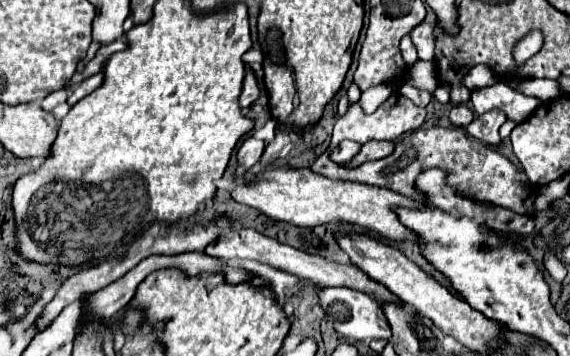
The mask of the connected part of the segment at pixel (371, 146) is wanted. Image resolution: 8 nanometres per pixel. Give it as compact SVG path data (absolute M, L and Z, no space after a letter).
M369 141L361 147L359 155L347 163L347 167L355 167L359 163L365 163L365 161L371 161L371 159L381 159L381 157L387 157L395 151L395 143L393 141Z

